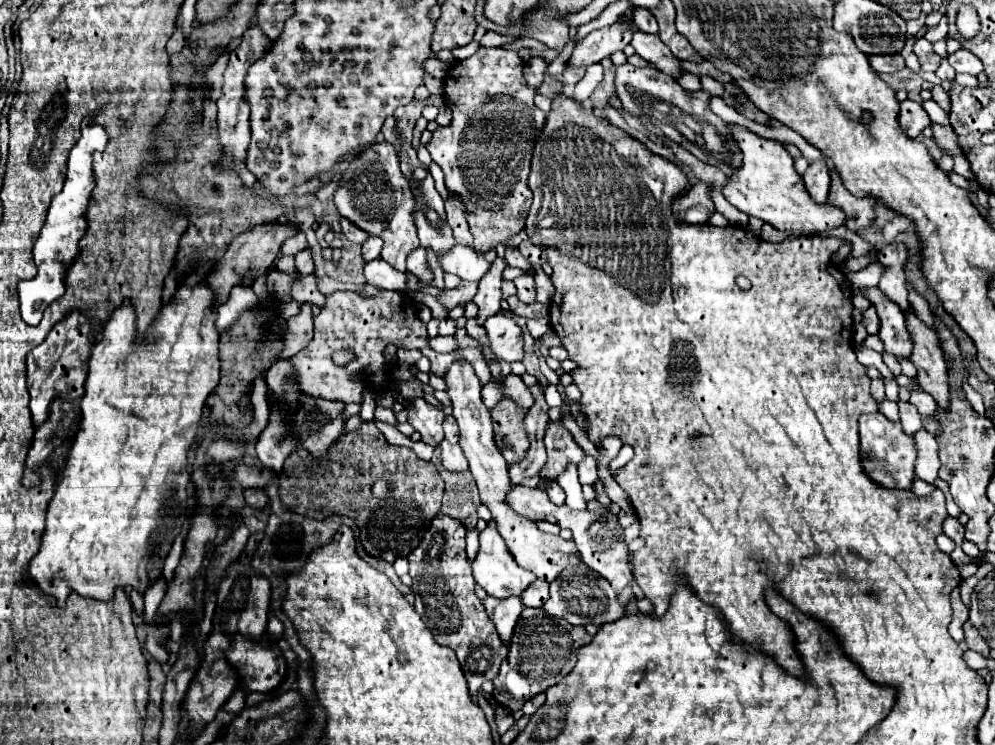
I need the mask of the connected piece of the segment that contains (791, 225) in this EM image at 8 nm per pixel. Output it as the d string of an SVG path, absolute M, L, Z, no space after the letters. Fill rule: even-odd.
M728 125L732 131L732 139L736 141L738 149L742 151L742 165L732 169L728 175L726 185L722 187L722 195L742 213L762 219L764 223L770 223L782 231L788 231L792 235L800 233L818 233L826 231L830 227L844 225L844 213L838 207L832 207L828 203L818 205L808 195L804 181L794 171L794 161L790 153L784 149L782 143L764 139L752 131L748 131L742 125Z

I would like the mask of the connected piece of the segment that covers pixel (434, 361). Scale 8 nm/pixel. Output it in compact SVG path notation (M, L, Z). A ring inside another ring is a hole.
M383 290L372 298L363 298L352 291L337 291L326 295L326 303L320 315L314 317L314 339L300 353L290 357L300 389L314 397L340 399L344 403L362 403L362 391L366 387L382 387L384 379L390 377L382 357L386 343L394 343L396 347L404 349L420 349L422 355L430 359L430 371L440 377L448 371L448 365L452 361L462 357L466 361L472 361L472 367L480 377L482 385L490 381L492 375L480 347L458 349L454 355L442 355L432 351L426 341L426 325L416 315L404 315L408 307L410 305L402 305L400 293L390 290ZM336 351L352 351L356 359L350 361L346 369L338 369L332 361L332 355ZM354 377L358 377L358 381L352 381Z

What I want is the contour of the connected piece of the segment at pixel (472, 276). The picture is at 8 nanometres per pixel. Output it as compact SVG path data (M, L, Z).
M454 245L448 253L440 253L438 263L444 271L466 281L480 281L480 277L490 269L490 263L466 245Z

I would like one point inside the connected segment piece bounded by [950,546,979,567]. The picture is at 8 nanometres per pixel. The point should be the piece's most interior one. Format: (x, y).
(959, 558)

